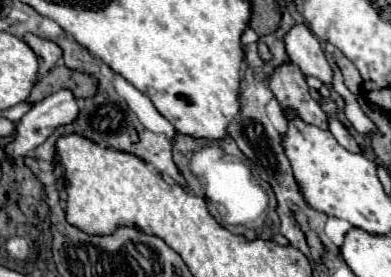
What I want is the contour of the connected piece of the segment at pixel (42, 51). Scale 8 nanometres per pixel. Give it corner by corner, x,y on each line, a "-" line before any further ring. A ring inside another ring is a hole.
27,33
27,35
23,37
23,41
25,41
25,43
33,49
33,53
39,57
39,75
47,73
47,71
59,61
59,57
61,57
61,49
59,49
59,45
53,43
53,41
41,39
41,37
33,35
33,33

